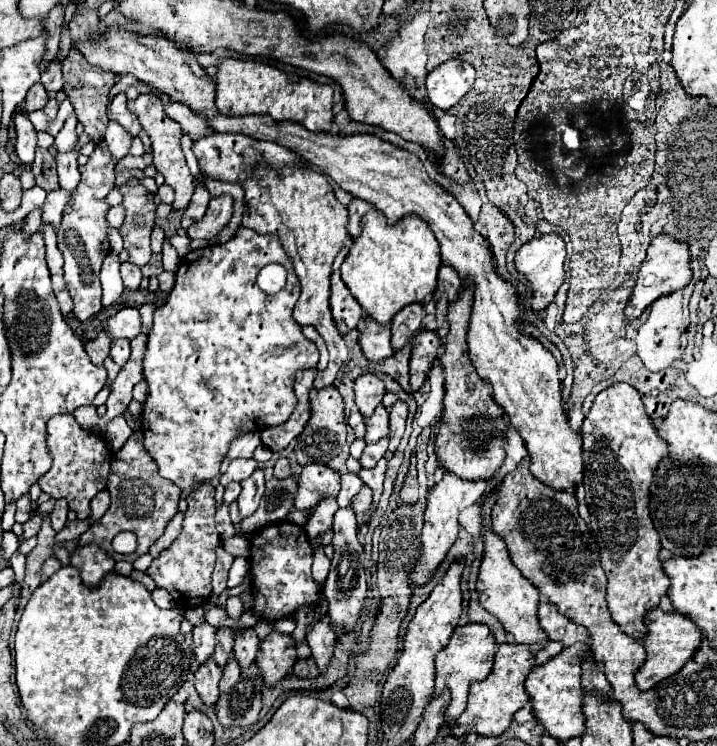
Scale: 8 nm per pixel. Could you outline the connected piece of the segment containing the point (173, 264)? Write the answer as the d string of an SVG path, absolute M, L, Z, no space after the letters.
M164 242L164 250L162 250L162 268L164 268L164 270L170 270L170 272L176 272L178 262L180 262L180 258L178 258L176 250L174 250L168 242Z

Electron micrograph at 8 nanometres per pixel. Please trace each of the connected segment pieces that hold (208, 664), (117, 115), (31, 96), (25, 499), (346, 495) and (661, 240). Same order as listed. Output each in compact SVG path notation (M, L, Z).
M208 658L206 662L200 664L200 668L196 670L194 676L196 676L196 684L194 686L196 686L202 702L206 706L214 706L216 700L218 700L218 694L220 694L218 682L222 678L222 668L216 666L214 658Z
M118 94L114 100L112 100L112 104L110 104L110 118L114 118L116 122L120 122L132 136L138 136L138 130L140 130L140 122L138 122L138 118L136 118L136 114L132 114L130 110L128 110L128 98L126 98L126 94Z
M38 82L38 84L34 84L34 86L32 86L32 90L30 90L30 92L28 92L28 96L26 96L26 110L28 110L28 112L44 110L46 102L48 102L48 94L46 94L44 86L42 86L40 82Z
M24 494L22 498L16 500L16 522L24 524L32 518L32 506L30 506L30 496Z
M340 470L340 492L336 496L338 506L350 506L352 498L358 494L358 490L364 486L364 482L358 478L358 474L352 474L348 470Z
M666 234L656 236L638 270L638 280L636 280L630 300L626 304L626 312L624 312L626 322L636 320L644 312L644 308L648 308L660 296L666 296L666 294L672 294L672 292L684 288L692 280L692 270L688 268L688 262L690 262L690 252L688 252L686 242L676 242L672 236L666 236Z

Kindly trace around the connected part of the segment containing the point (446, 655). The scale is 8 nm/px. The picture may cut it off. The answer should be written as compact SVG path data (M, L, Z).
M468 622L454 630L448 646L436 656L436 690L442 692L444 688L450 688L452 692L452 700L446 708L446 724L454 722L464 712L470 682L484 680L492 672L494 652L496 652L496 638L492 636L490 628L480 622Z

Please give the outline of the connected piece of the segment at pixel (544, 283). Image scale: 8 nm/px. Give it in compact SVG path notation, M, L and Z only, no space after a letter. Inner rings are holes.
M544 234L540 238L534 238L526 242L514 256L516 270L526 276L526 280L532 286L532 310L544 310L552 300L558 288L564 282L564 258L566 258L566 248L564 240L558 234Z

